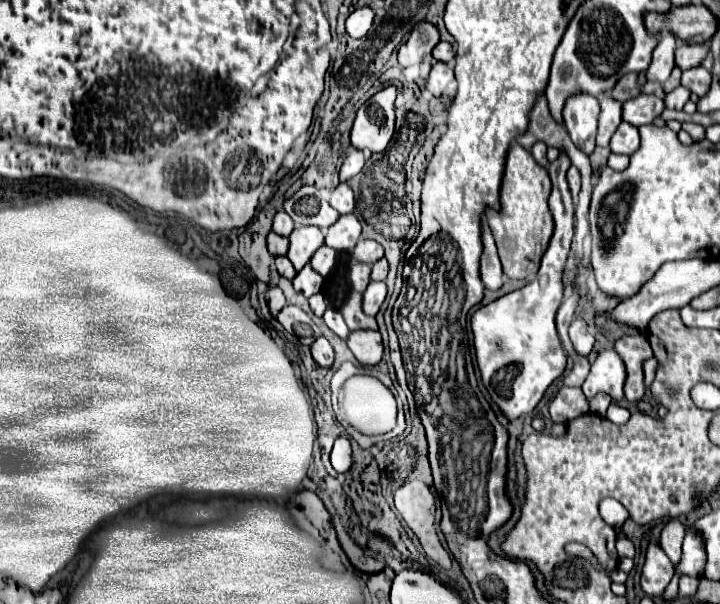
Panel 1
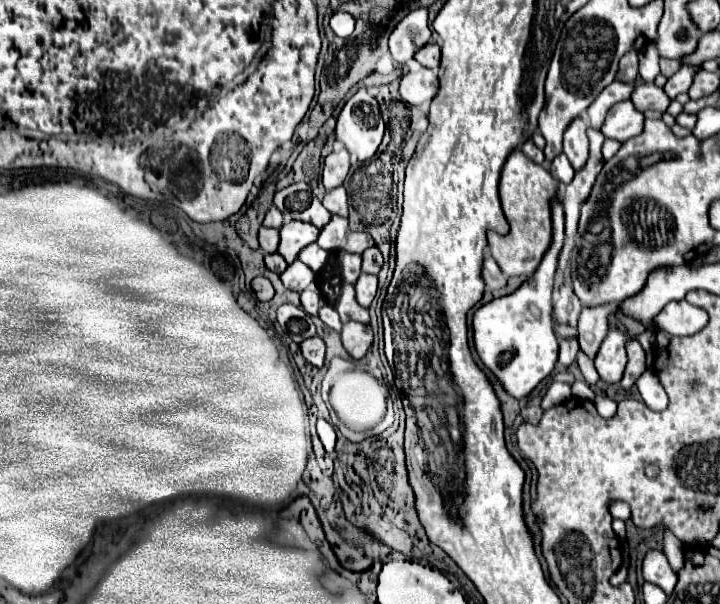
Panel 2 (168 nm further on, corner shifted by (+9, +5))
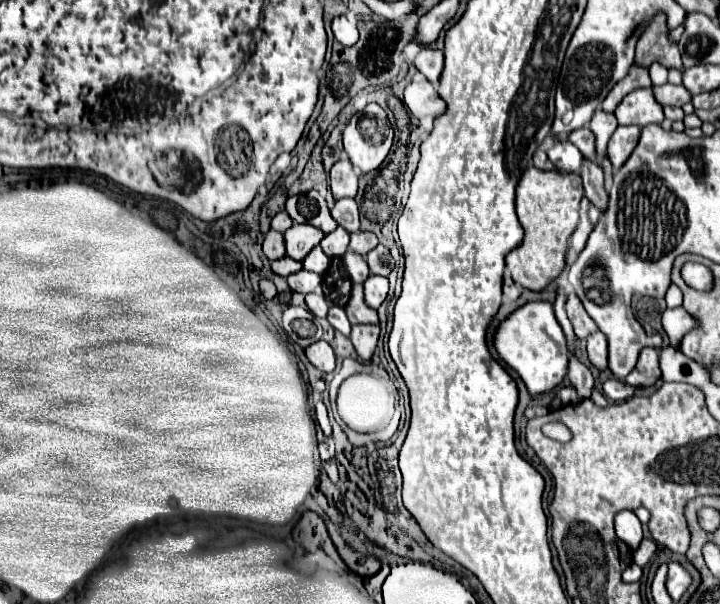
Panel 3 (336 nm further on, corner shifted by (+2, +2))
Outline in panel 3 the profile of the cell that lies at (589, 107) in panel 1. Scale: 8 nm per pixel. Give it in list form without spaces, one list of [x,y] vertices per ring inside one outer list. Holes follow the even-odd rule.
[[[584,157],[582,167],[580,167],[580,177],[584,181],[584,191],[586,197],[600,209],[606,209],[606,201],[608,201],[608,193],[604,189],[604,173],[602,167],[598,163],[590,163],[590,159]]]

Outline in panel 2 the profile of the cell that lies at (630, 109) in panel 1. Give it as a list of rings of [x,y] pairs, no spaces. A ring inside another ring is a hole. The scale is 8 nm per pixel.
[[[641,84],[635,88],[633,96],[631,96],[633,104],[637,108],[641,108],[641,112],[645,110],[659,110],[659,112],[665,112],[667,106],[671,104],[671,98],[665,94],[663,88],[657,88],[657,86],[647,86],[647,84]]]

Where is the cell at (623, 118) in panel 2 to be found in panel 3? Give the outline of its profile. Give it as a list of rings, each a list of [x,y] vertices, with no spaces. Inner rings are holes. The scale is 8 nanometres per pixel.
[[[636,89],[622,99],[622,103],[614,111],[618,125],[650,125],[662,123],[664,113],[662,107],[656,103],[652,89]]]

